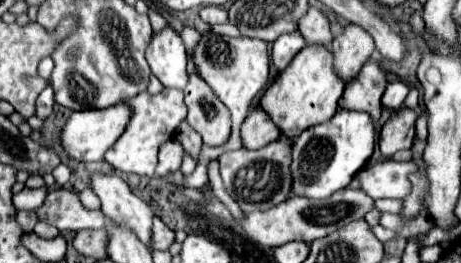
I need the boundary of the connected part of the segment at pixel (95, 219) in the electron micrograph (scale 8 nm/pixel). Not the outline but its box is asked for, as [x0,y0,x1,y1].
[37,188,105,232]

